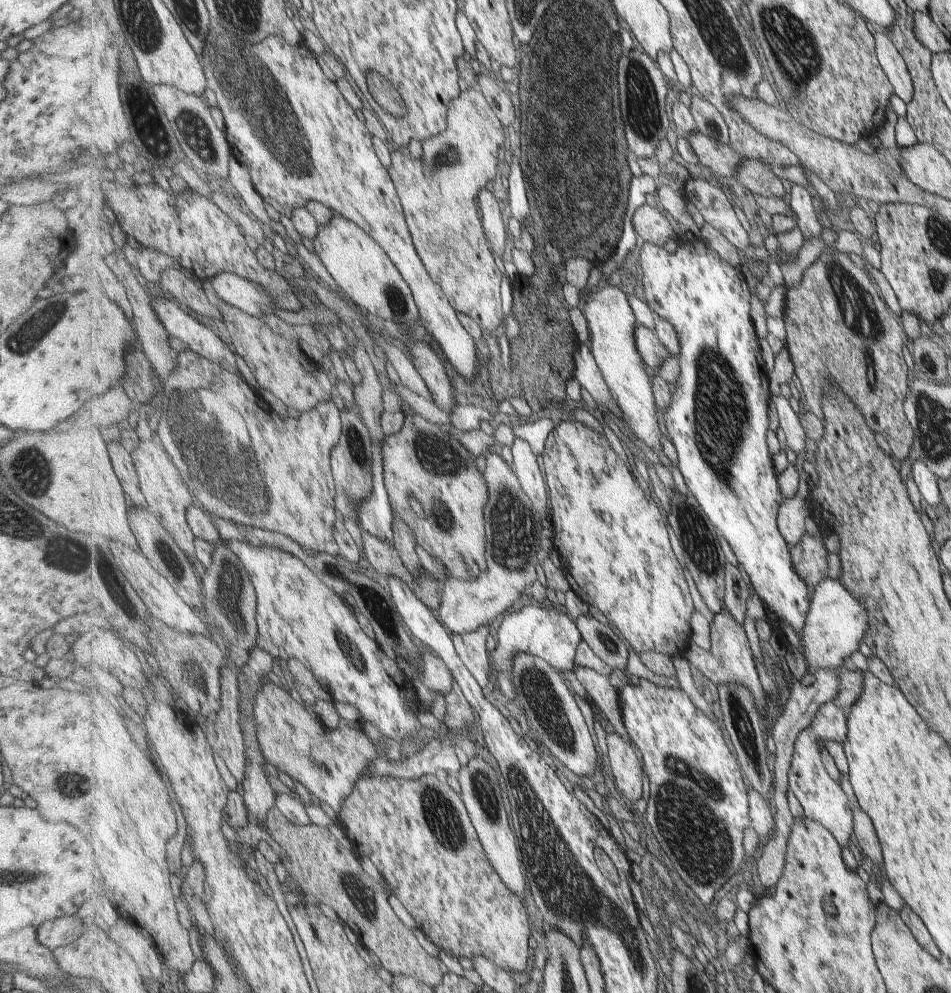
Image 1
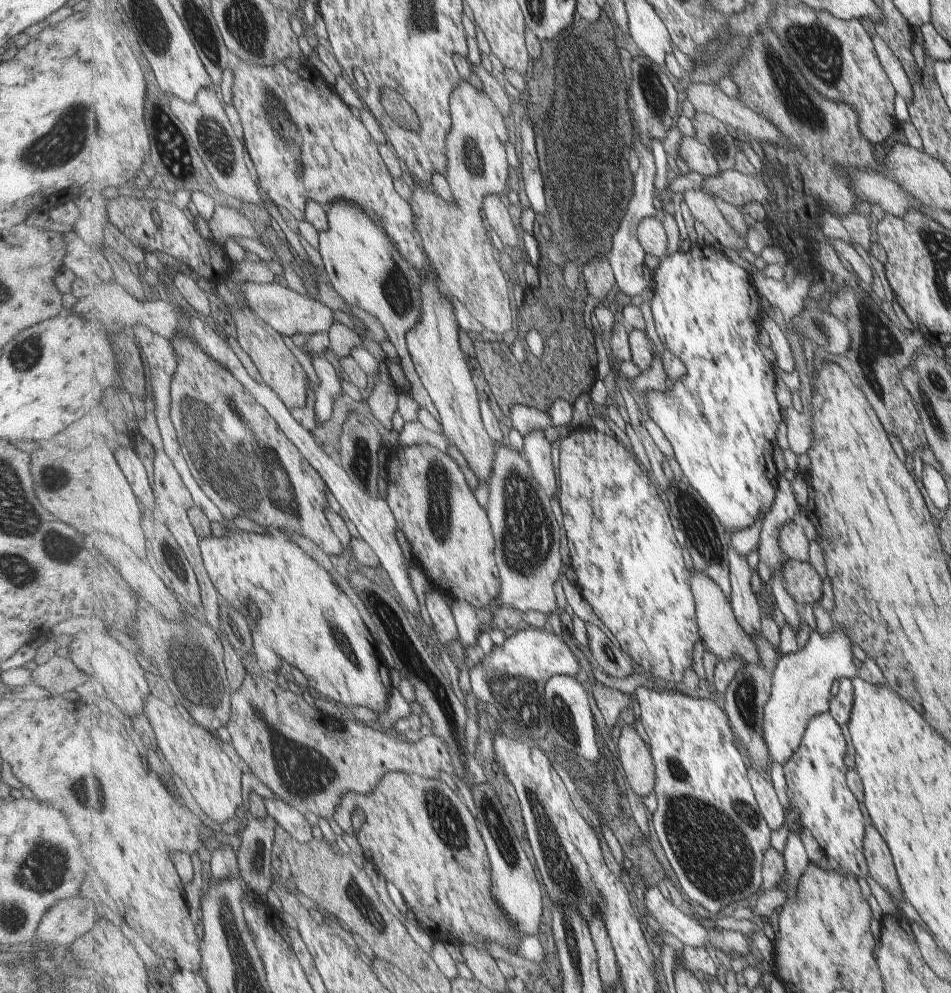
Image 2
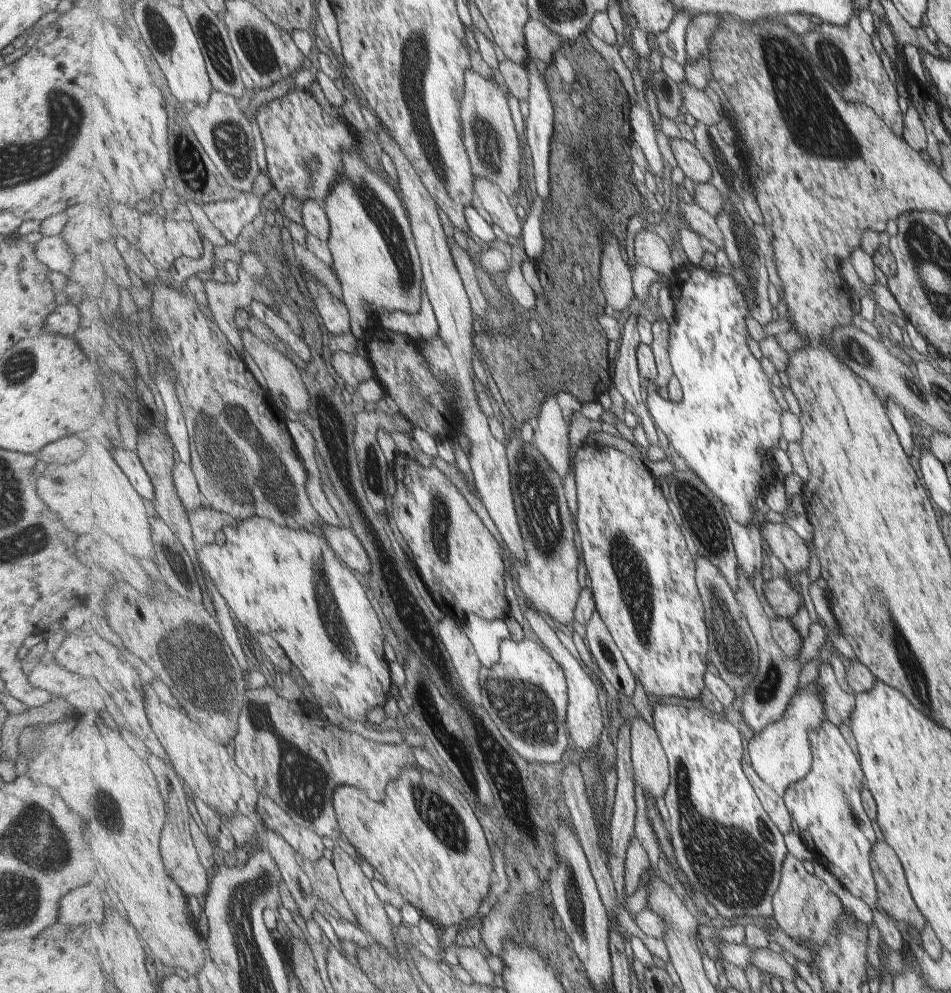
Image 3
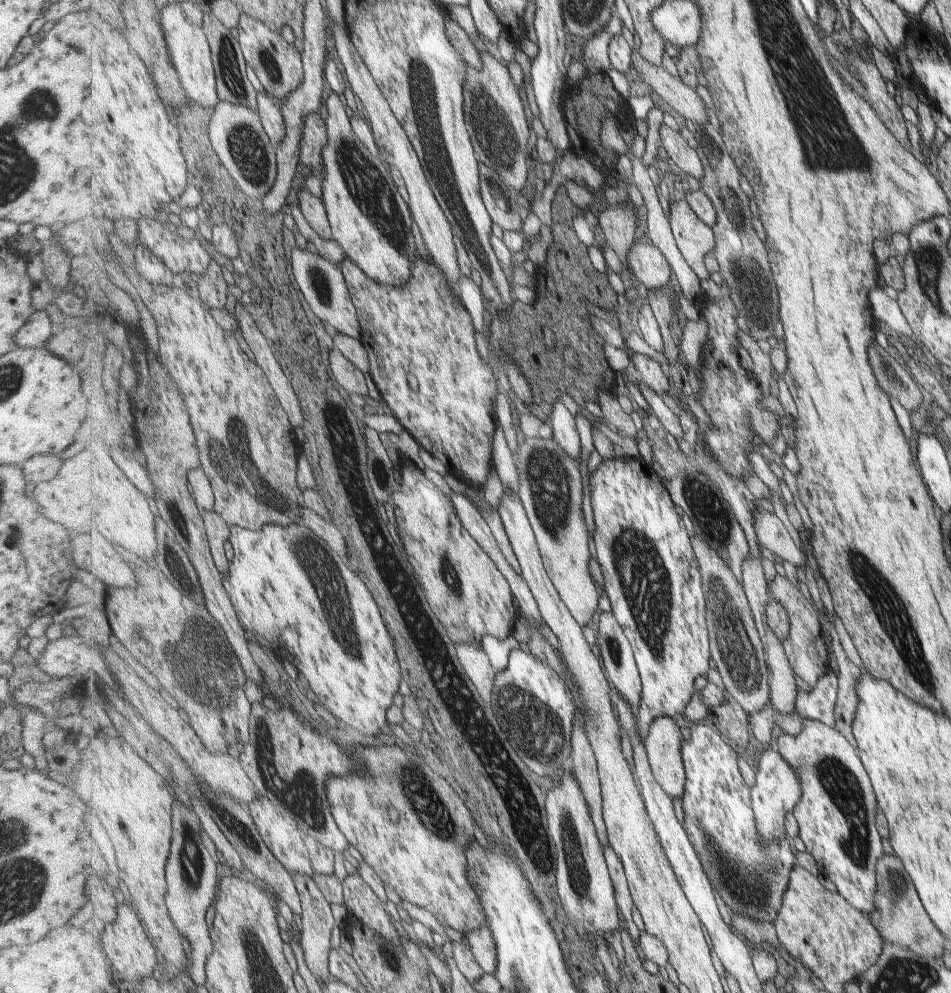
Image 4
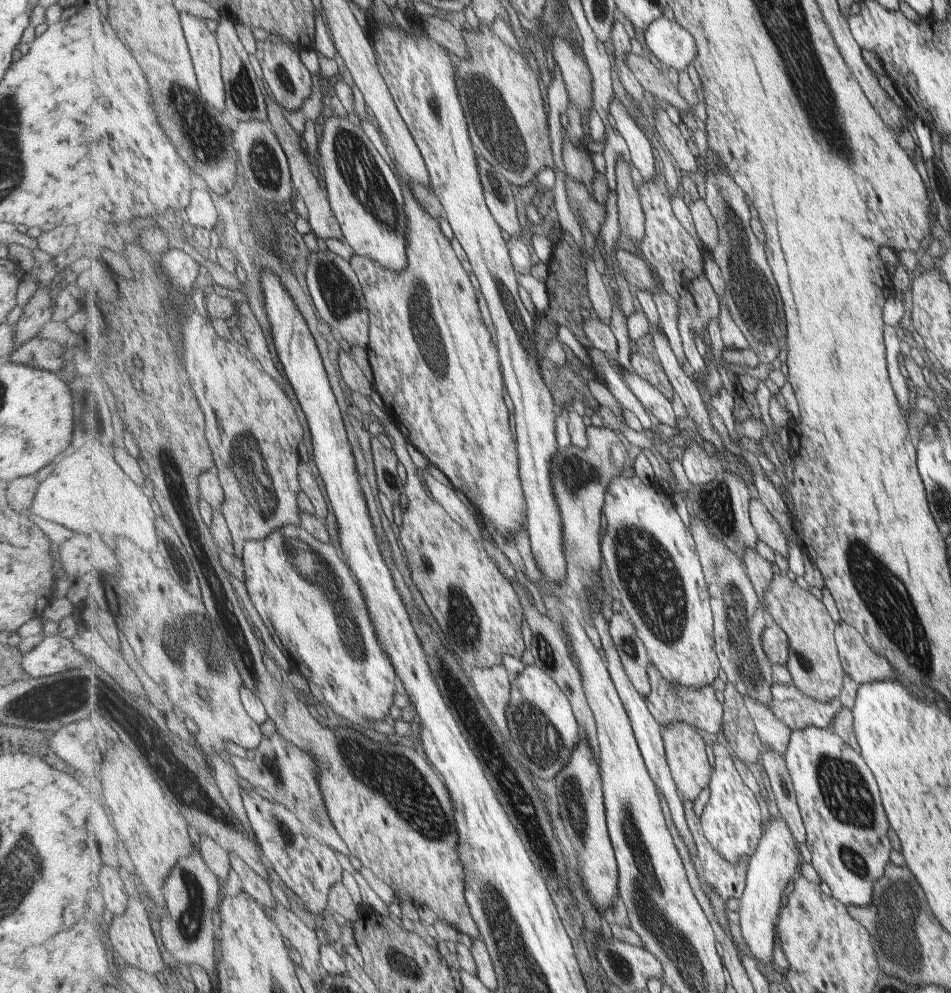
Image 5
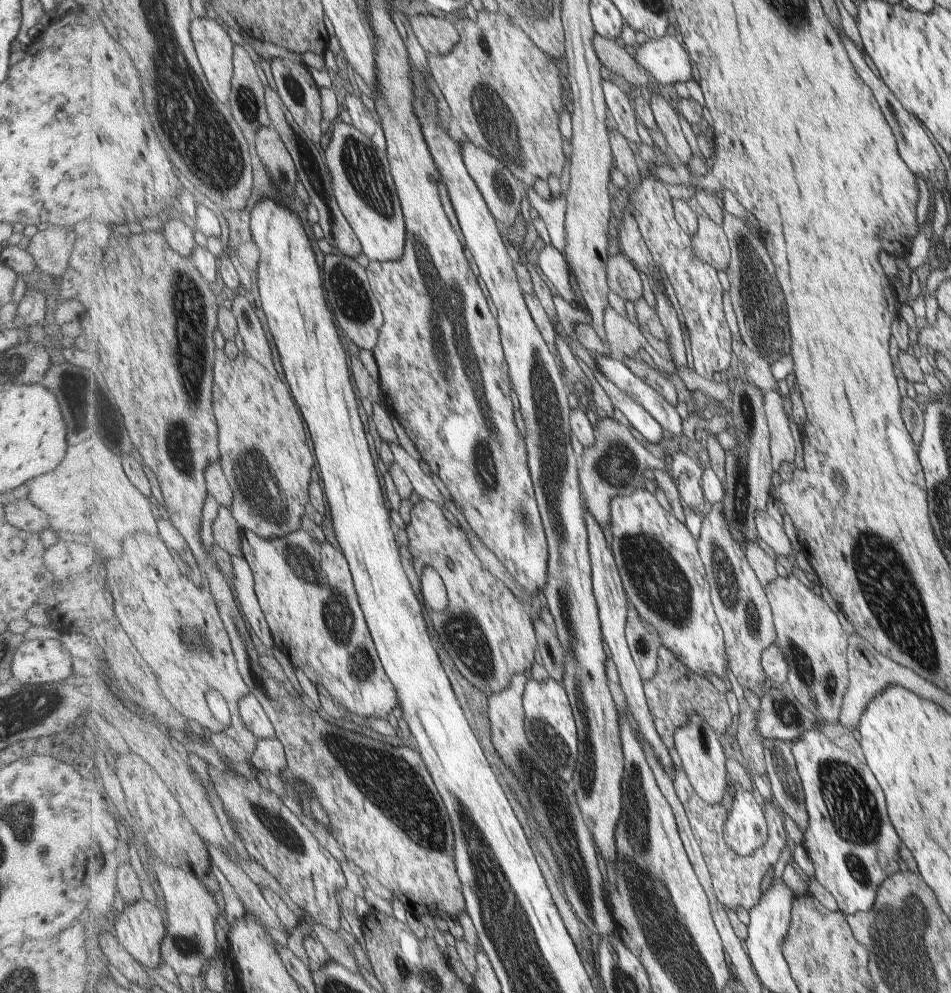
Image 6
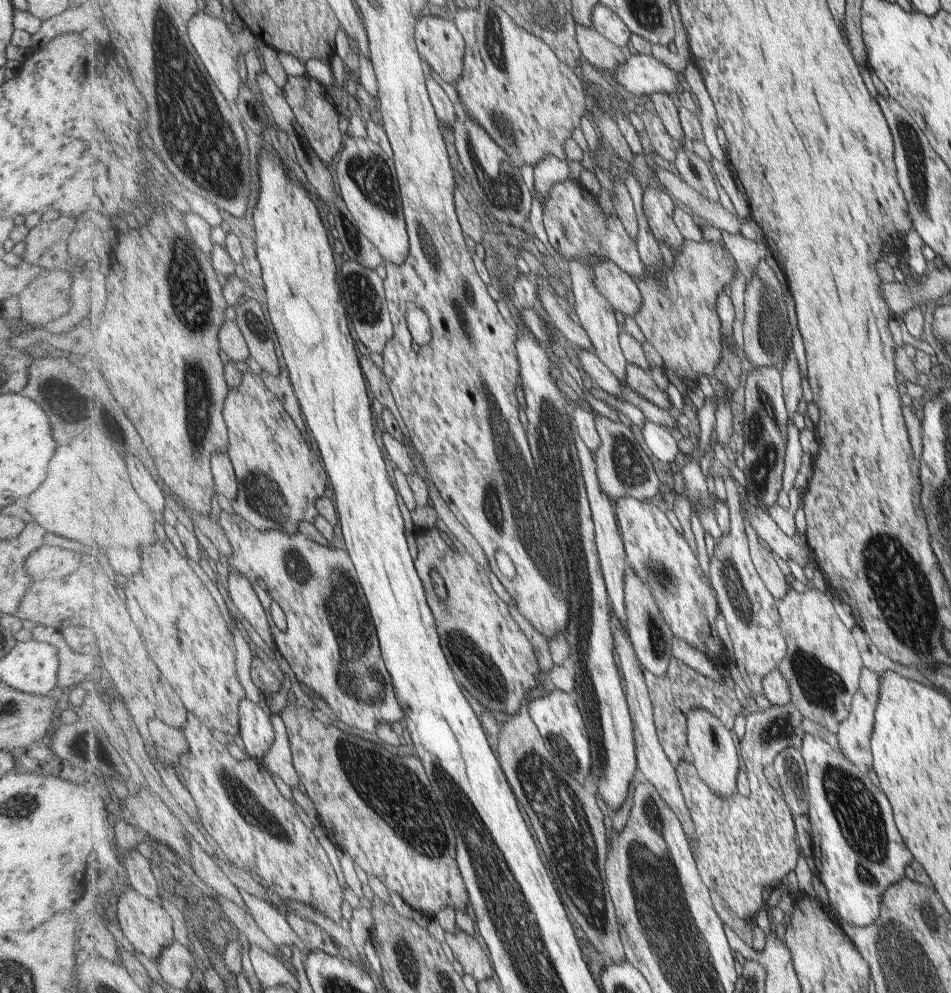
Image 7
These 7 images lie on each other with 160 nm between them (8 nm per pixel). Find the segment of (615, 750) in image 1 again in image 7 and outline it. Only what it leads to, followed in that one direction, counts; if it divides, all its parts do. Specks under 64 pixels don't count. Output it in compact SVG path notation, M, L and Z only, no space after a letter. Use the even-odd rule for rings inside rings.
M704 708L693 709L688 714L688 741L689 759L695 763L702 779L720 797L730 797L738 792L741 771L739 767L743 765L740 748L737 747L730 736L733 736L730 728L710 710Z

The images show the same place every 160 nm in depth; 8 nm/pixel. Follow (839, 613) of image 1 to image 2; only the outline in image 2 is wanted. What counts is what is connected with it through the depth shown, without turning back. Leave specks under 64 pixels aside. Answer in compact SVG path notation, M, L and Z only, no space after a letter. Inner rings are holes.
M835 626L827 637L811 630L807 645L791 654L780 665L773 666L771 690L762 708L761 736L771 760L783 766L800 748L808 723L829 711L829 688L835 680L857 676L853 665L851 642Z

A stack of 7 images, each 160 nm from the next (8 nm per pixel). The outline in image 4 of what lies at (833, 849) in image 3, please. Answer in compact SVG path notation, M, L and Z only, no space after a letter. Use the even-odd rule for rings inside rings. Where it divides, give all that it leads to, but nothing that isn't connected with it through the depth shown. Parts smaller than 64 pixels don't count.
M804 720L800 733L795 737L787 738L782 733L777 735L777 746L788 746L791 752L788 755L800 754L800 759L794 759L791 766L795 768L801 788L801 798L795 804L791 814L795 817L798 826L798 837L802 840L805 850L815 860L819 872L827 876L839 896L842 896L850 905L859 909L859 912L874 911L877 900L877 872L876 864L881 857L881 840L875 830L875 798L871 790L870 778L865 774L865 766L857 752L833 726L819 721Z

